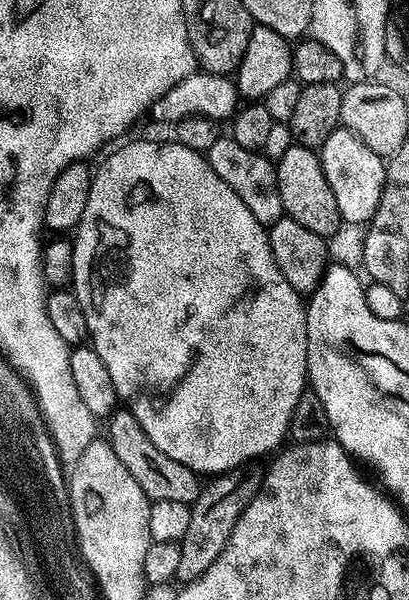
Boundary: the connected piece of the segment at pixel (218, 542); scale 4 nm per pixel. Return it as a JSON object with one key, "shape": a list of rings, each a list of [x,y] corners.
{"shape":[[[260,465],[235,467],[223,475],[209,478],[201,486],[200,496],[190,504],[192,520],[186,529],[186,537],[179,542],[176,579],[181,584],[193,583],[195,579],[202,577],[202,573],[206,573],[206,569],[210,569],[210,565],[214,565],[214,561],[218,561],[218,557],[222,557],[222,549],[226,549],[226,541],[230,541],[234,525],[238,525],[238,517],[242,517],[246,505],[250,505],[250,501],[264,484],[264,473],[265,468]]]}

